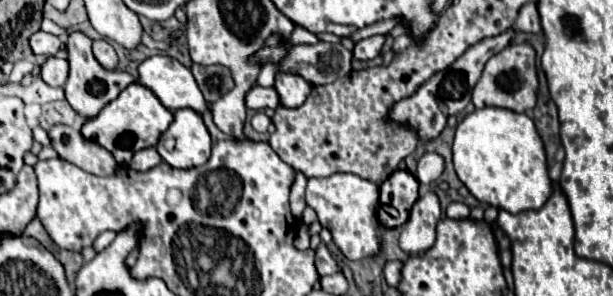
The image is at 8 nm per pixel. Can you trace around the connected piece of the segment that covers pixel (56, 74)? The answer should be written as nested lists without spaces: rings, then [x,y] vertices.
[[[46,58],[44,64],[40,66],[40,78],[48,84],[48,86],[64,86],[66,78],[68,78],[68,60],[64,58]]]

